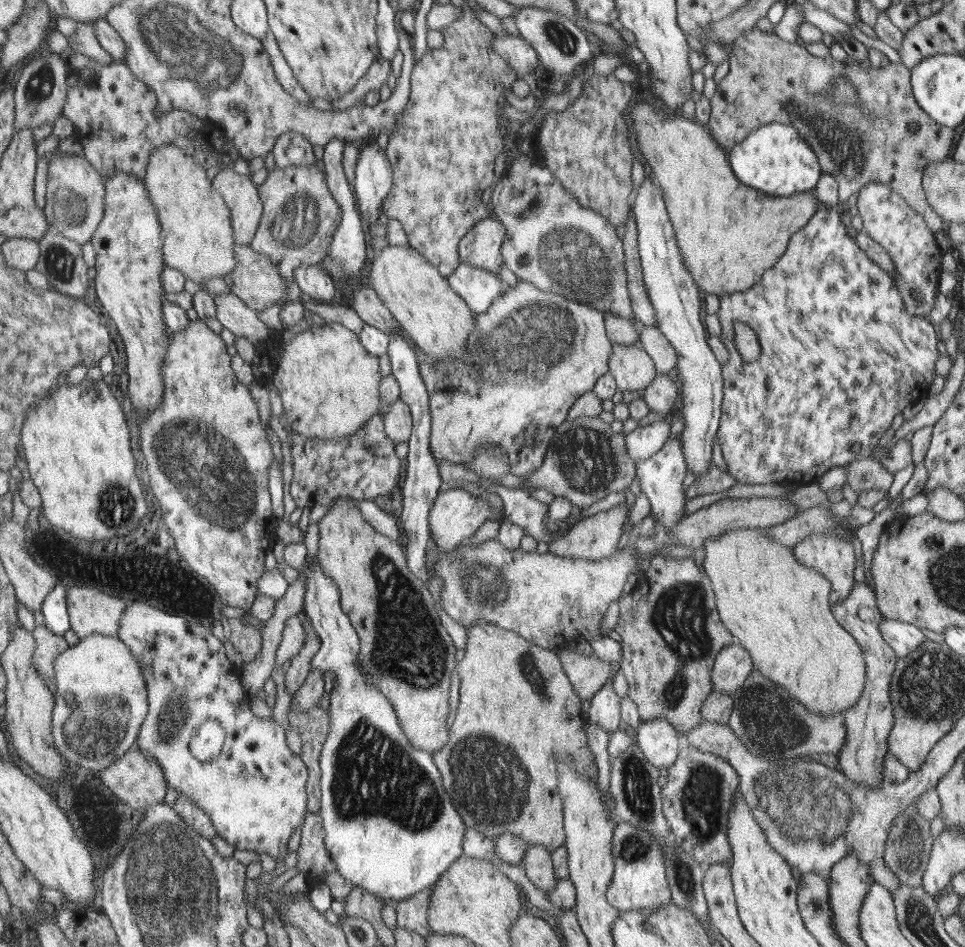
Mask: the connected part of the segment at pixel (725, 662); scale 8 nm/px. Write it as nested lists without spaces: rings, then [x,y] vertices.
[[[736,641],[723,648],[715,659],[712,684],[716,692],[732,695],[740,688],[754,666],[749,652]]]

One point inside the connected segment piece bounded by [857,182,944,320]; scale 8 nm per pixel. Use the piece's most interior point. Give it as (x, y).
(887, 218)

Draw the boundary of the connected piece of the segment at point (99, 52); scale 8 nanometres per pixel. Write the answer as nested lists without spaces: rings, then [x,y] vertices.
[[[94,22],[79,24],[78,29],[70,38],[67,38],[69,46],[76,53],[88,56],[98,63],[98,66],[107,66],[113,62],[113,58],[100,47],[94,33]]]

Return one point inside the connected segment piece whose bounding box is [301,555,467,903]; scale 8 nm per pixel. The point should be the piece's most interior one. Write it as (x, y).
(393, 845)

